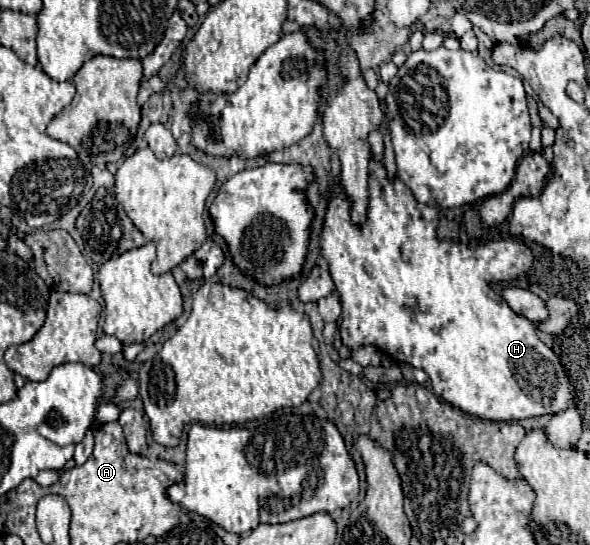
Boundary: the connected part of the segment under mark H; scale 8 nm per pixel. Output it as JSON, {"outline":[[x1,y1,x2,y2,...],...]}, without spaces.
{"outline":[[375,158,369,164,369,216,365,228,353,228,349,224,349,204,345,204,339,188,331,188,321,232,321,256,329,262,329,272,343,304,339,328,343,344,347,348,373,344,395,362,423,368,437,396,483,420,509,422,563,412,573,402,573,396,559,358,539,340,535,324,517,316,489,286,493,280,523,276,533,262,531,250,517,240,493,240,473,250,459,242,437,240,437,218,439,208,419,204,409,188,401,180,399,184,391,180,385,166,377,164]]}

